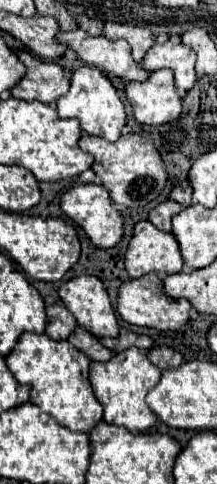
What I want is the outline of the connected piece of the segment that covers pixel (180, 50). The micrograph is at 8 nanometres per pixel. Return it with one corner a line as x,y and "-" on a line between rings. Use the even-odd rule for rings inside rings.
173,42
155,44
141,62
141,66
147,72
159,68
171,68
175,74
175,88
179,92
187,92
195,84
197,76
193,64
195,64
195,52
183,44
173,44

